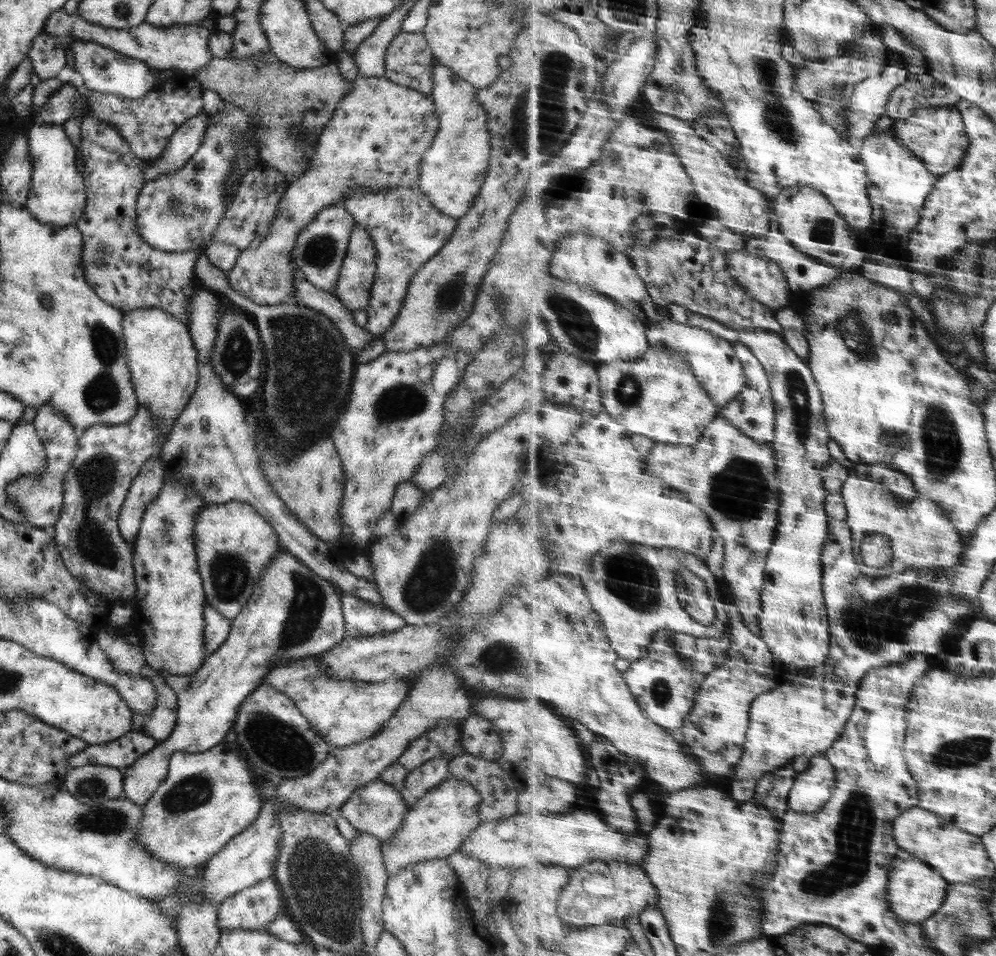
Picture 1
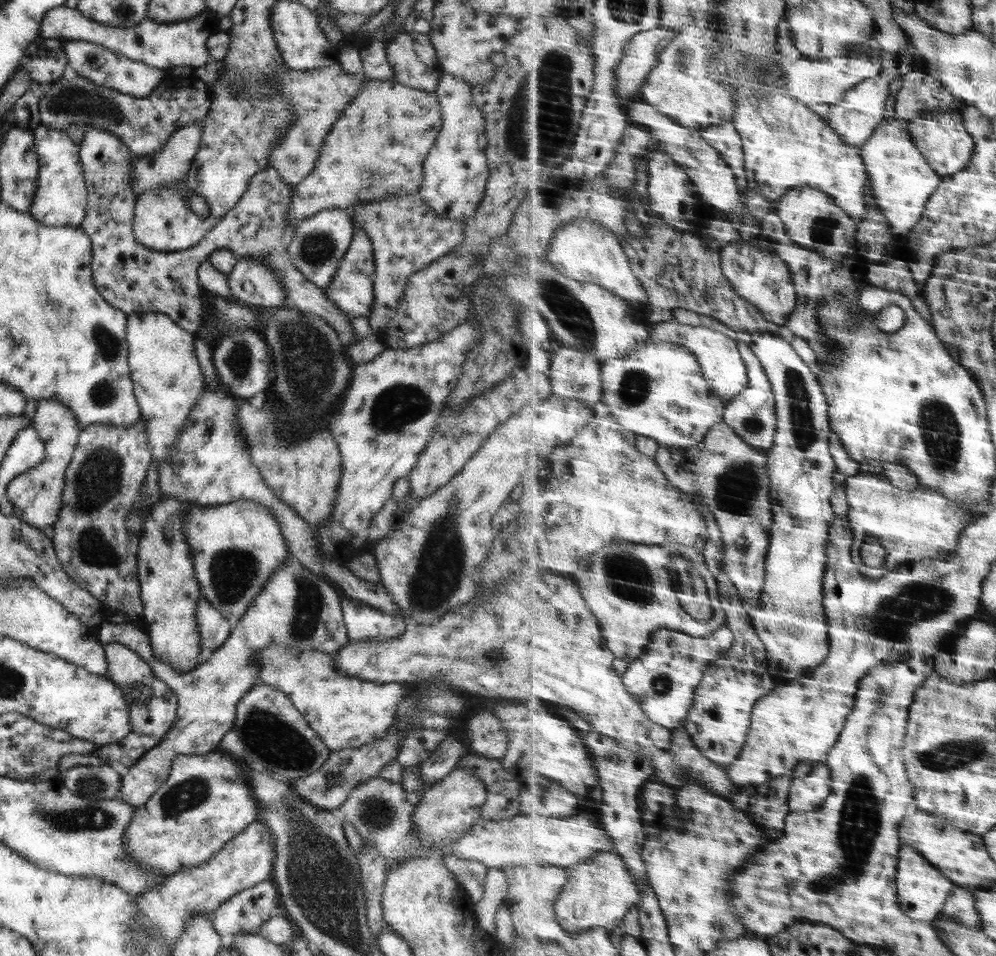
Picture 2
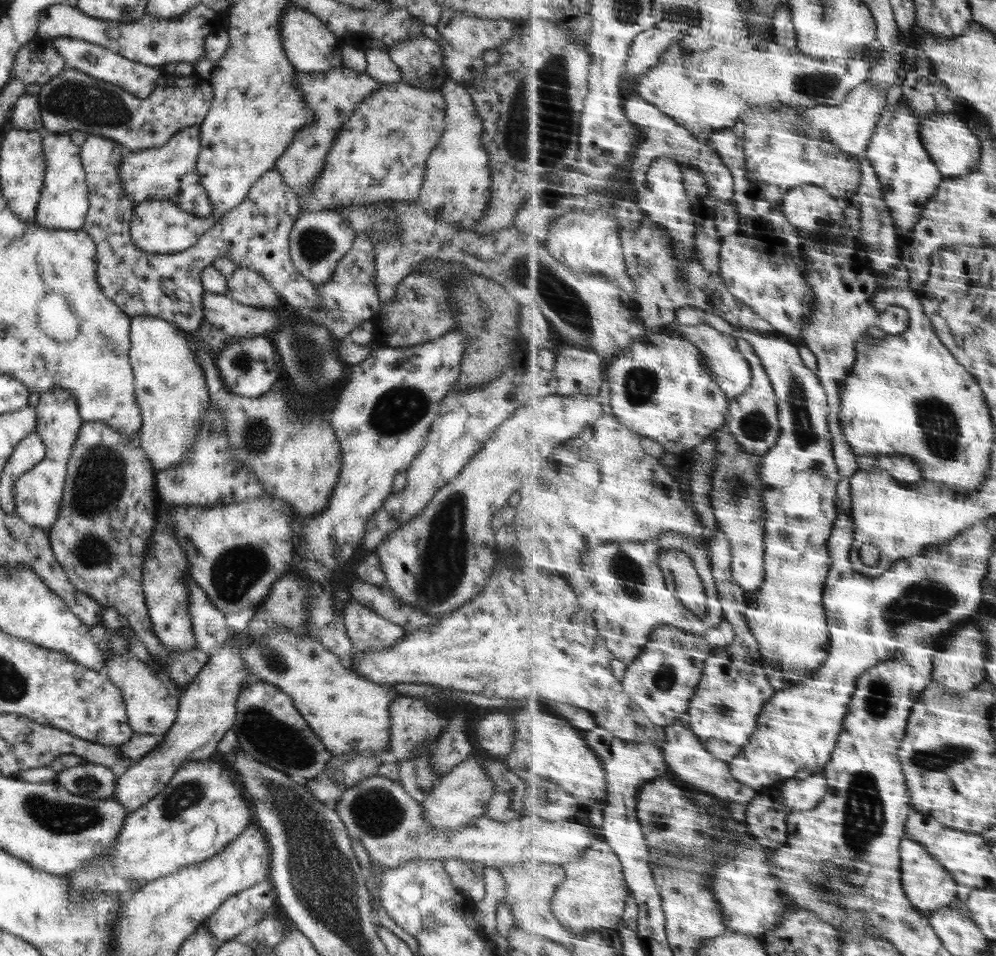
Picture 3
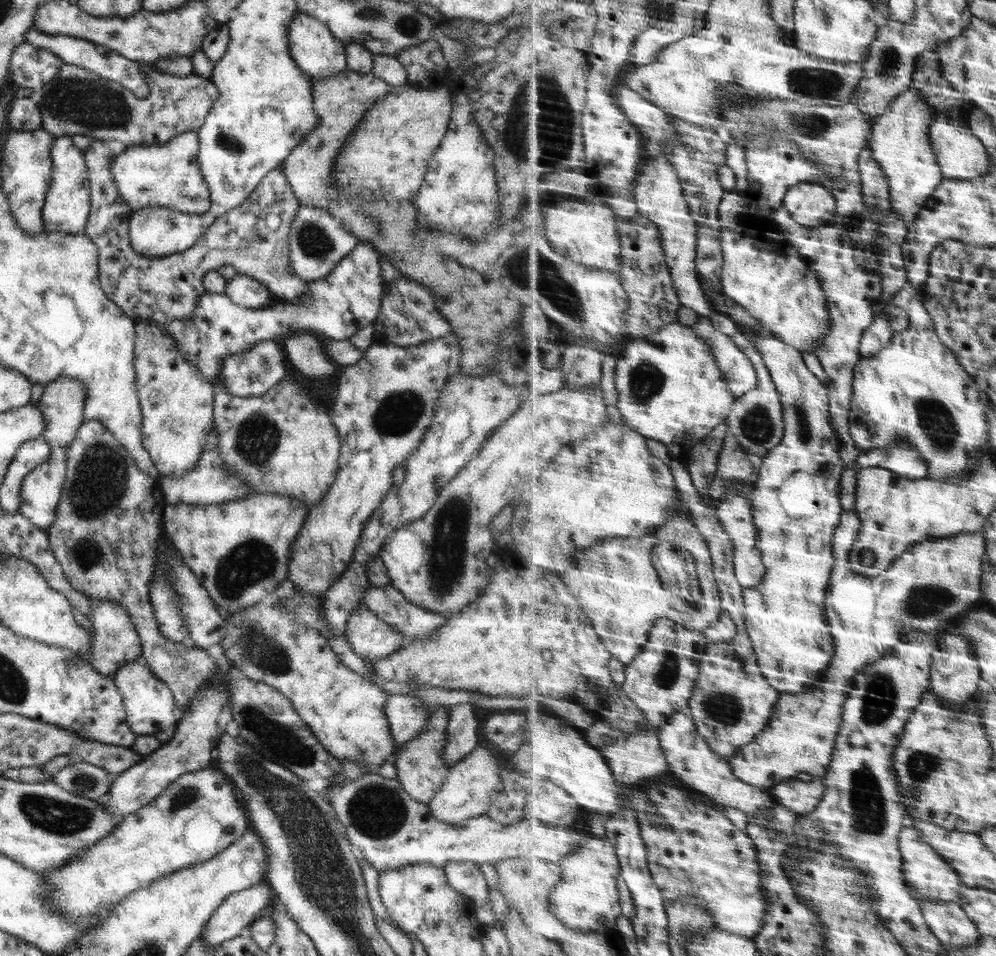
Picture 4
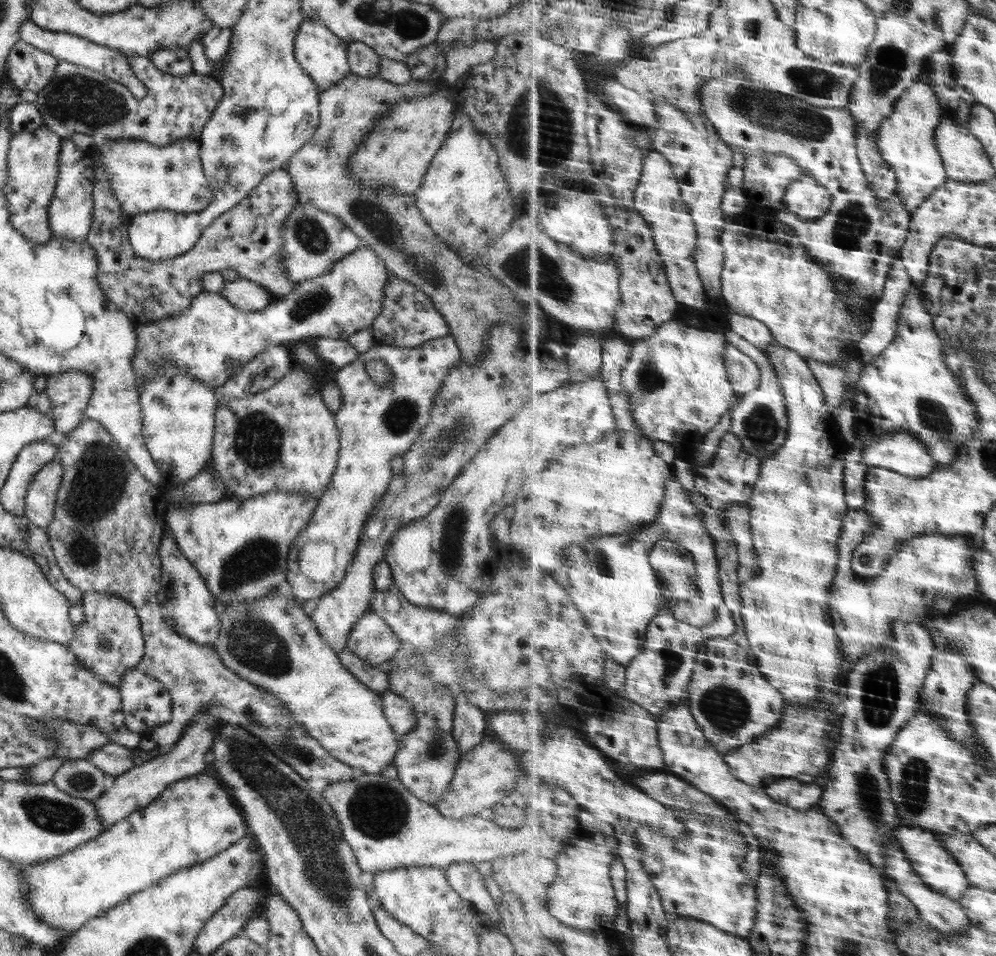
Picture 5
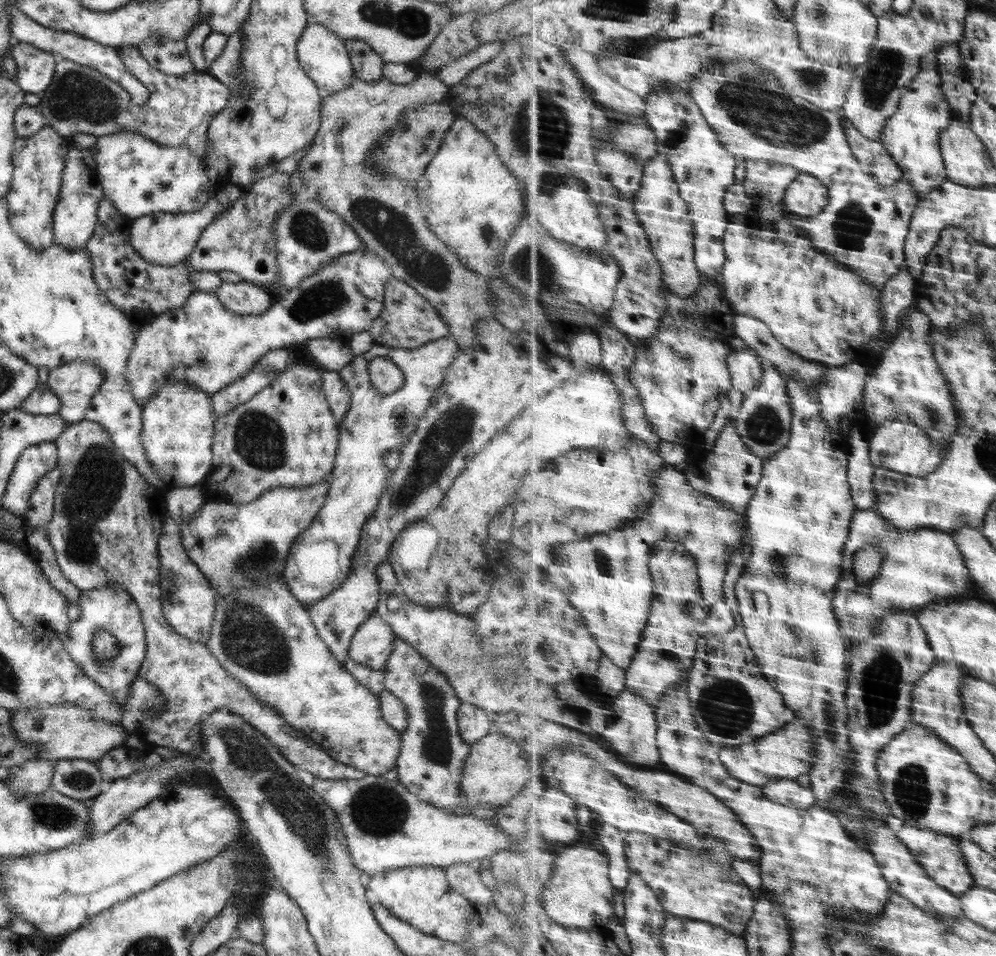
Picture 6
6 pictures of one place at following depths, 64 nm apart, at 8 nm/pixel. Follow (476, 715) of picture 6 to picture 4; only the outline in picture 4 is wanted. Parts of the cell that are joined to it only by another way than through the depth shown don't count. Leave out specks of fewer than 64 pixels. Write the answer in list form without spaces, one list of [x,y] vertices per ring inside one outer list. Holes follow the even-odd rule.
[[[458,703],[449,709],[445,725],[446,739],[442,748],[442,760],[450,766],[469,754],[478,744],[477,718],[474,704]]]

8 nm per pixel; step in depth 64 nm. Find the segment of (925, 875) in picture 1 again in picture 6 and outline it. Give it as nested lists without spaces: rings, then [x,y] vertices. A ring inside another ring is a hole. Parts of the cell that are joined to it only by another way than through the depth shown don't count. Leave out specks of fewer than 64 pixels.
[[[903,825],[899,832],[896,832],[896,835],[901,838],[903,843],[909,844],[909,849],[917,856],[917,862],[927,870],[928,875],[955,896],[960,897],[975,886],[972,872],[969,870],[961,850],[959,850],[961,848],[959,837],[955,834],[945,835],[932,830],[921,830],[921,828],[915,828],[913,825]]]

